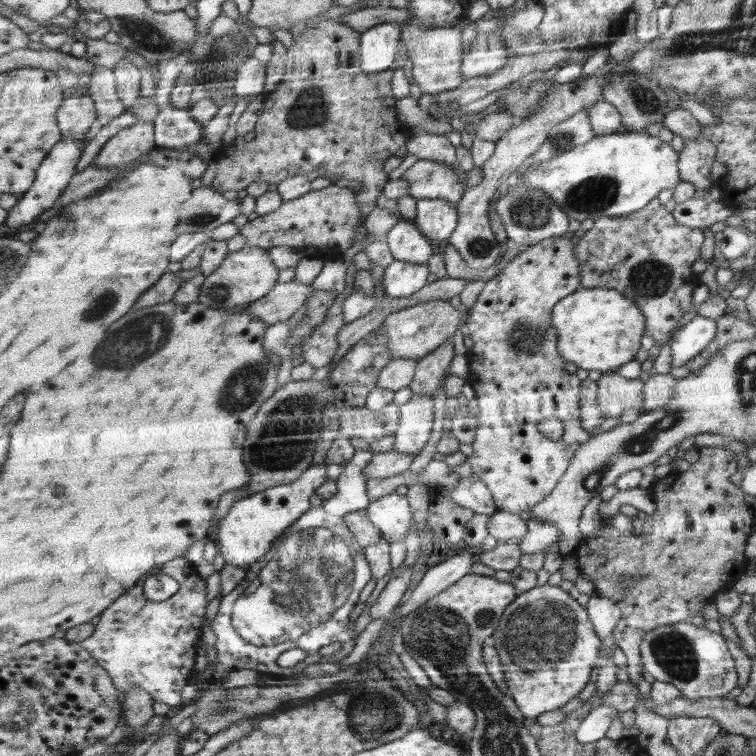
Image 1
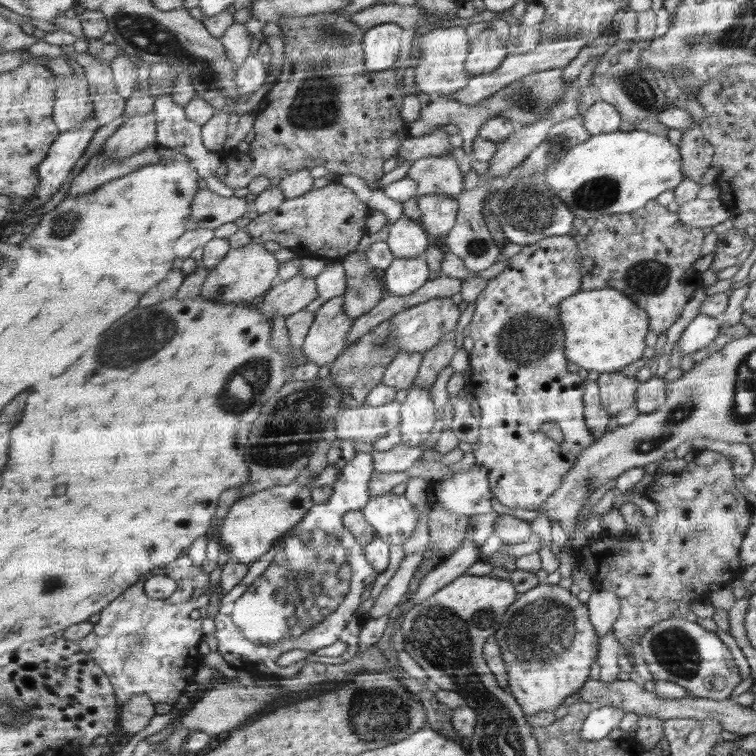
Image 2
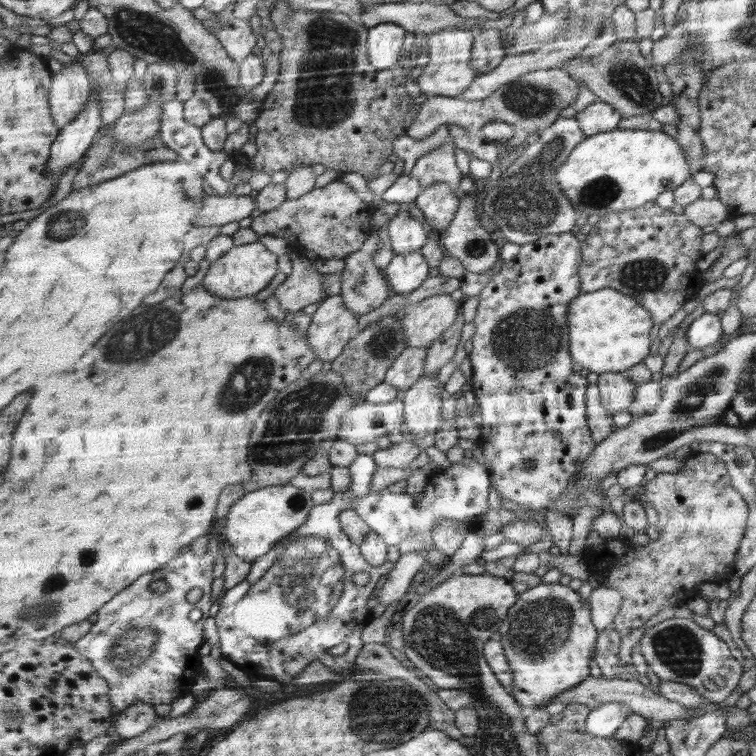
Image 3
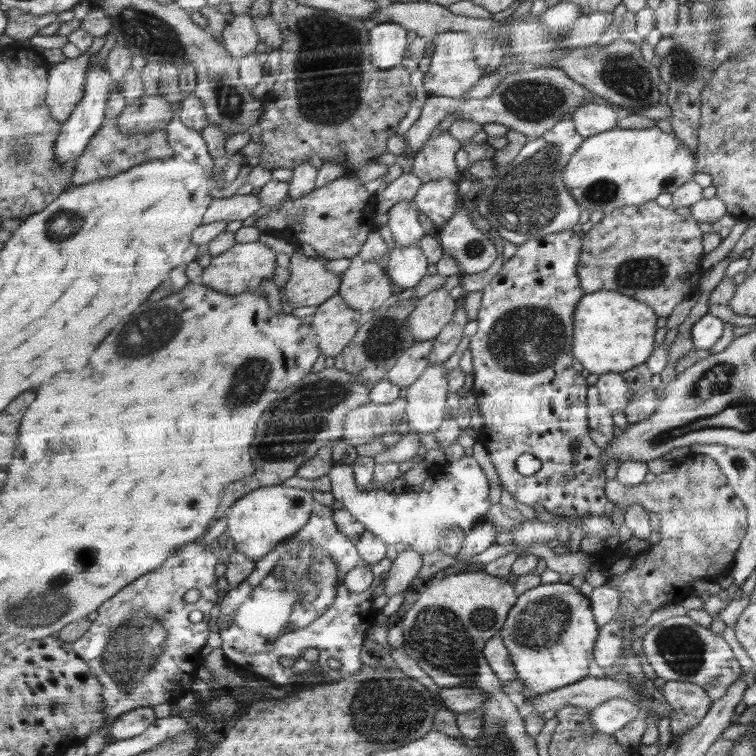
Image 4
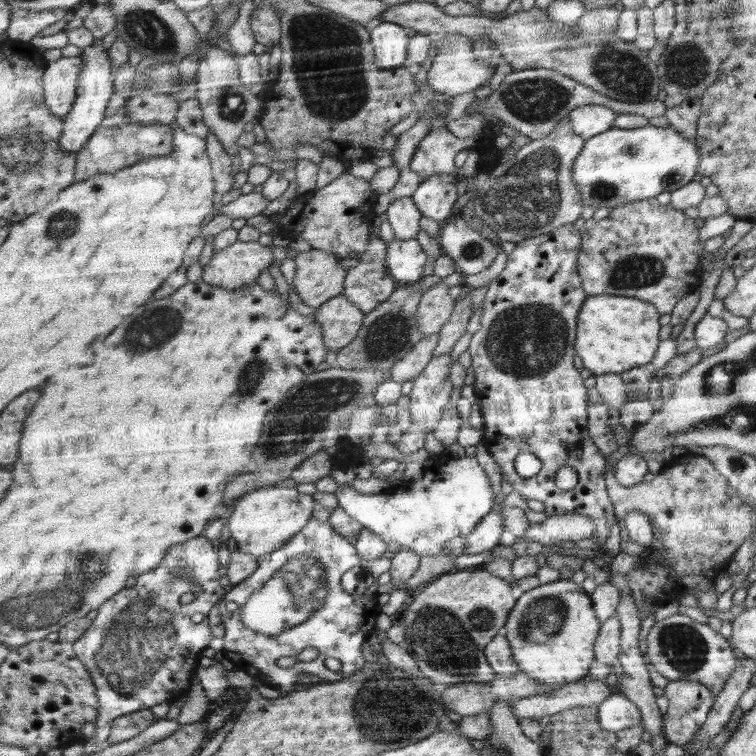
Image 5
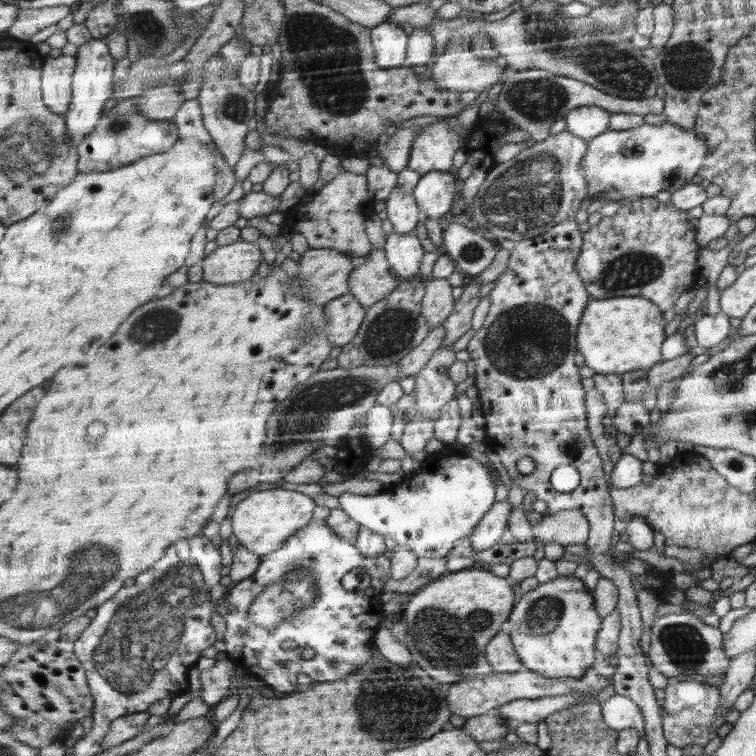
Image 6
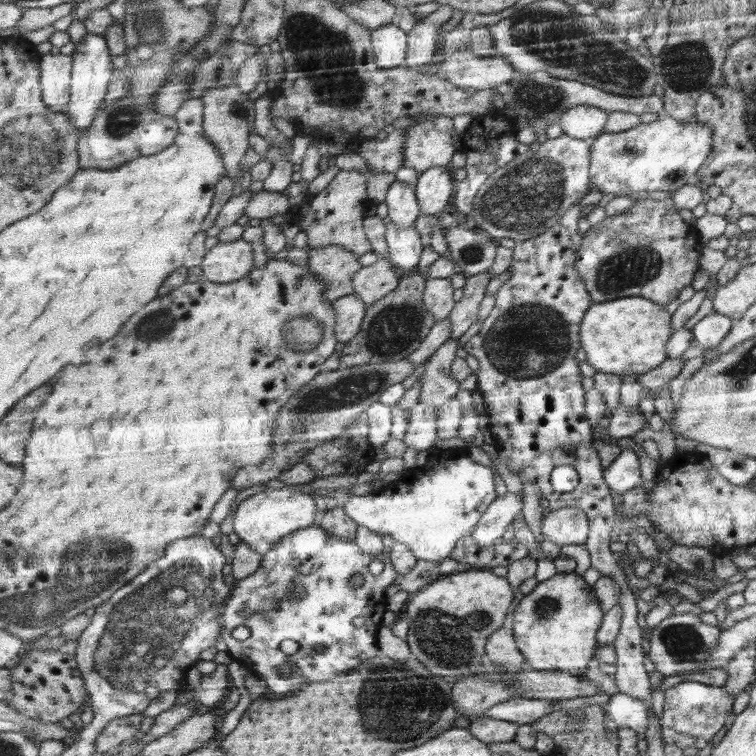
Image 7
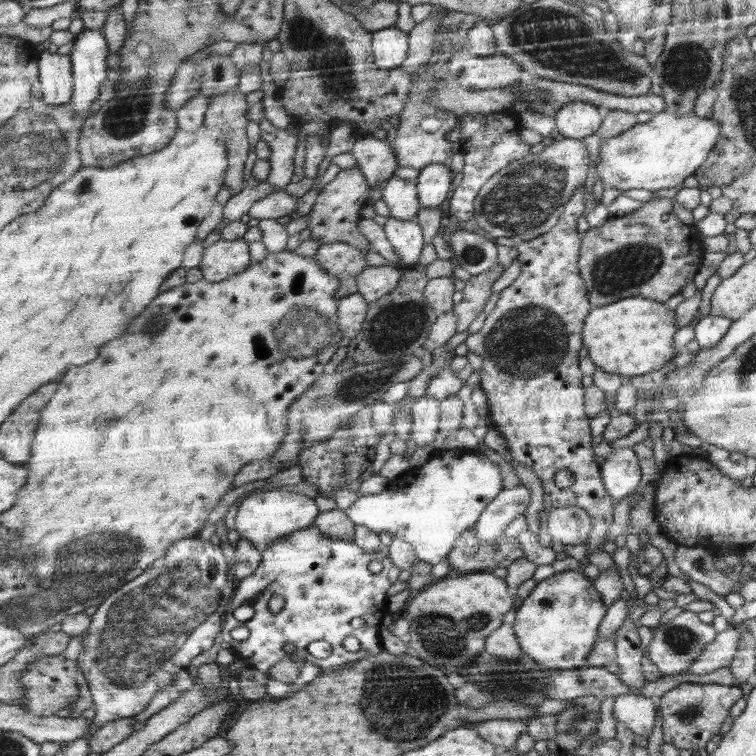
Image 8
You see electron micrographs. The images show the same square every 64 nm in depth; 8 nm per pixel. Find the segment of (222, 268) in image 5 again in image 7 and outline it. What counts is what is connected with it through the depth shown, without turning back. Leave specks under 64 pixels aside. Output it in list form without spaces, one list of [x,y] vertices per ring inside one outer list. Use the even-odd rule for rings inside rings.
[[[246,240],[218,243],[209,248],[200,264],[204,280],[227,283],[249,274],[254,270],[252,246]]]

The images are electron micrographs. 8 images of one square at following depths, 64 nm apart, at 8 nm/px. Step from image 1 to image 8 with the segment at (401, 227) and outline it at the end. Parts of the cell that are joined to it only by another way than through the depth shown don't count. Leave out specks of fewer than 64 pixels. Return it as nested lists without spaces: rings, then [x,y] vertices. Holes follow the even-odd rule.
[[[391,177],[383,186],[381,199],[386,202],[390,217],[403,221],[415,218],[421,209],[417,182]]]

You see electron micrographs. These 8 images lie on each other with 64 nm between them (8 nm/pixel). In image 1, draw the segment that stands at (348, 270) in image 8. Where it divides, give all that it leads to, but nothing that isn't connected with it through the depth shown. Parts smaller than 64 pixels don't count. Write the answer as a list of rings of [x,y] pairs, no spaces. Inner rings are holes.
[[[296,279],[276,284],[270,294],[243,307],[242,311],[258,317],[265,323],[287,322],[297,310],[308,303],[313,294],[311,284],[302,284]]]

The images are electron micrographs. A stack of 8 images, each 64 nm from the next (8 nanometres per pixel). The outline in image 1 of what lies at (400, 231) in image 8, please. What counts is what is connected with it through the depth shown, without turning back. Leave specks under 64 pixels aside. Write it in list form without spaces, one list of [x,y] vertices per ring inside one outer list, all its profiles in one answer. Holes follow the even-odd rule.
[[[394,259],[385,268],[381,280],[381,295],[388,298],[407,297],[428,283],[428,265],[419,265]]]

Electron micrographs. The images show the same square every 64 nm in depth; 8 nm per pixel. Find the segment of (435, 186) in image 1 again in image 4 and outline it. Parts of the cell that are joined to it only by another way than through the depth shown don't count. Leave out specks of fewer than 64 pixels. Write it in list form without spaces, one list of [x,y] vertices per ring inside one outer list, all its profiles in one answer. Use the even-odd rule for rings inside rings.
[[[440,132],[421,149],[414,158],[411,173],[418,176],[422,183],[444,178],[454,180],[458,176],[454,156],[462,149],[462,144],[448,132]]]

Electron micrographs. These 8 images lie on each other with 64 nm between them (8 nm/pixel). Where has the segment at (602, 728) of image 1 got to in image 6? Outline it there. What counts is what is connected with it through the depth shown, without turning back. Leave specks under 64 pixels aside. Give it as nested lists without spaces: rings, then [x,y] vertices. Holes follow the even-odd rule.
[[[616,693],[604,702],[601,707],[602,720],[615,731],[625,728],[645,730],[644,716],[633,700]]]

